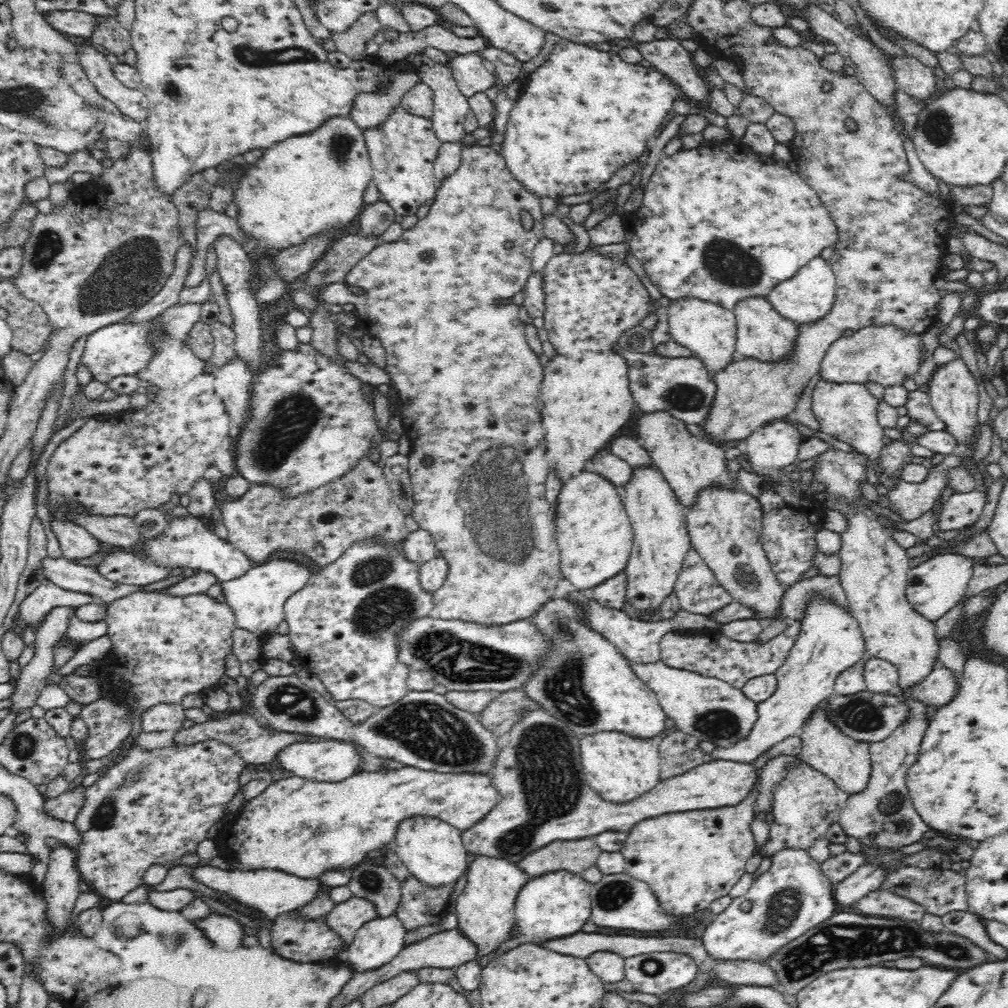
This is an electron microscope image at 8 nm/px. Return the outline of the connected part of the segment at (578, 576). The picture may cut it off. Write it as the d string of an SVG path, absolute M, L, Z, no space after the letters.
M584 470L580 473L564 481L564 486L556 499L553 524L555 544L558 544L560 558L558 572L566 580L570 580L572 586L580 588L580 591L584 593L584 588L589 591L624 570L632 554L630 538L633 539L633 532L630 519L624 510L623 499L617 495L612 482L594 472Z

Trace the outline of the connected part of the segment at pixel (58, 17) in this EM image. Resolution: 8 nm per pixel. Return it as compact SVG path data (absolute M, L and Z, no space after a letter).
M60 10L45 15L46 20L55 30L72 36L89 37L96 28L96 16L76 10Z

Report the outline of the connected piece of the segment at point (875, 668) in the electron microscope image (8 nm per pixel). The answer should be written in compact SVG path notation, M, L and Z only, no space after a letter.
M867 655L863 661L863 677L867 690L892 695L899 682L897 668L890 662Z

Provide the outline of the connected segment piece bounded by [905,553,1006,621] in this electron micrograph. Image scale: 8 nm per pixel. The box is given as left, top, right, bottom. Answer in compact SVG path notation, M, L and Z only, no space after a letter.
M999 553L990 556L986 561L967 558L958 554L939 554L922 562L920 566L913 566L907 573L910 580L905 588L905 598L915 612L928 620L935 621L955 607L967 594L968 581L972 578L975 566L998 566L1006 564L1006 558Z

